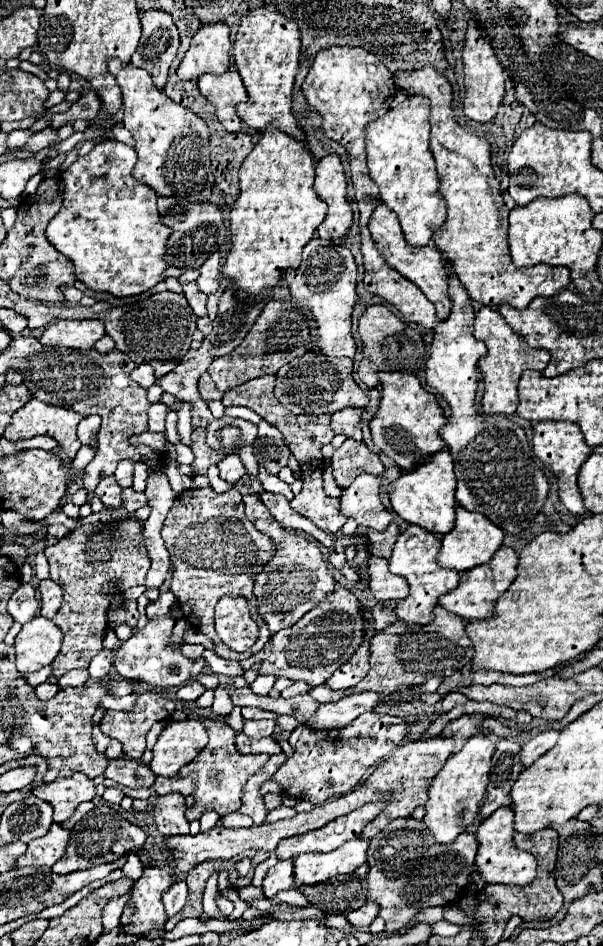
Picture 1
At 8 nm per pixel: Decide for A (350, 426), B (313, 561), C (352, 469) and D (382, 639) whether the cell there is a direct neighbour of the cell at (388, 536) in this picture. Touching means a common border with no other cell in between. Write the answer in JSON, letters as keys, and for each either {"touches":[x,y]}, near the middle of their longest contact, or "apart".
{"A":"apart","B":"apart","C":"apart","D":"apart"}

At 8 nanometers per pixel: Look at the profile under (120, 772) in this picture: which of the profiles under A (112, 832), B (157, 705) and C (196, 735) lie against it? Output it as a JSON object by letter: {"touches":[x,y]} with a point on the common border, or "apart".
{"A":"apart","B":{"touches":[130,758]},"C":{"touches":[152,771]}}

